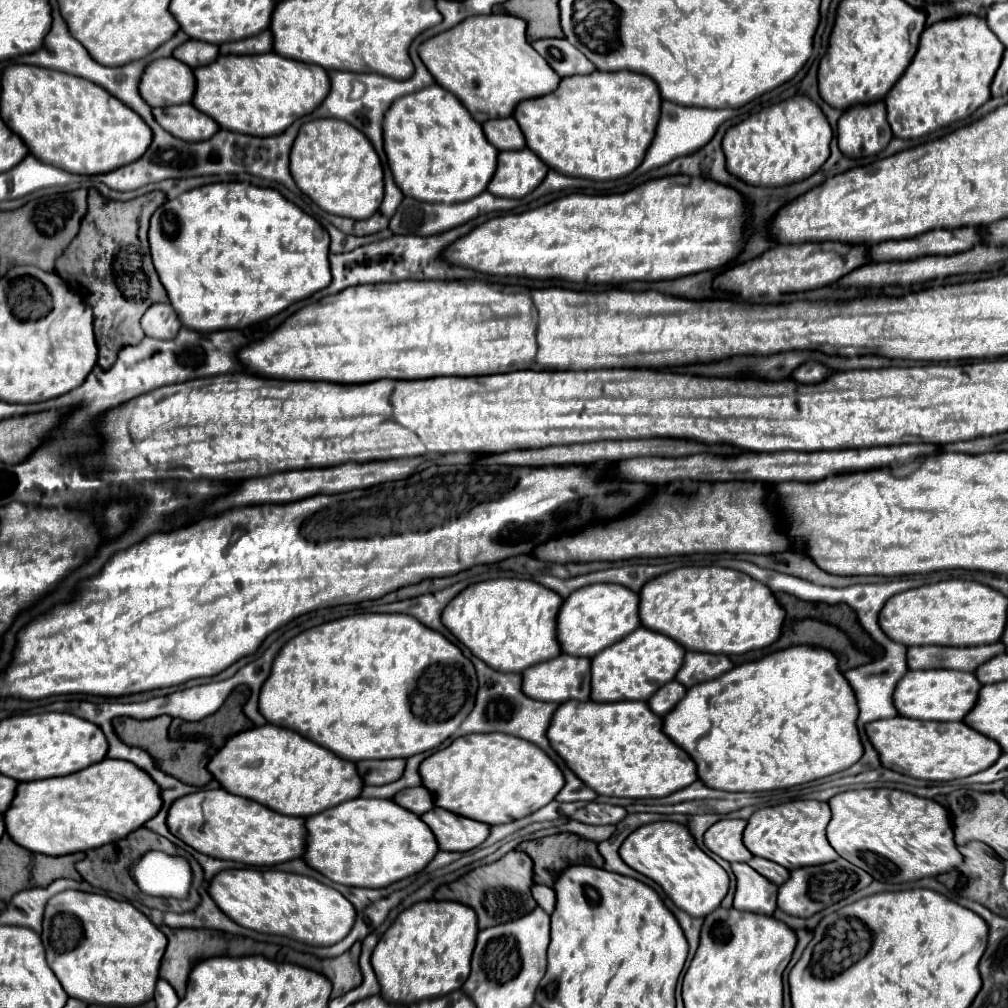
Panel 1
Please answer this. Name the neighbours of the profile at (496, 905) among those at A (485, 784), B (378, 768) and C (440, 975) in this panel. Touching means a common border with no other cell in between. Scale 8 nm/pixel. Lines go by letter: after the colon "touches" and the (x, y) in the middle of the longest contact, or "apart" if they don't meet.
A: apart
B: apart
C: touches (471, 908)

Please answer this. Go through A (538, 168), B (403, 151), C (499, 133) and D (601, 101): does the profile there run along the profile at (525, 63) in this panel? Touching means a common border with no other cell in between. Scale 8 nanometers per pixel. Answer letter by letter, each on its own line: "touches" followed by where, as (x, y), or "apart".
A: apart
B: touches (460, 102)
C: touches (497, 117)
D: touches (536, 97)

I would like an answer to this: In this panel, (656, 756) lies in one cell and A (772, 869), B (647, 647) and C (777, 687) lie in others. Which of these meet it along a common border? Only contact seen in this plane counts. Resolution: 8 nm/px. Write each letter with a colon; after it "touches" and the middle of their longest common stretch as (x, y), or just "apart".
A: apart
B: touches (618, 700)
C: touches (681, 748)

